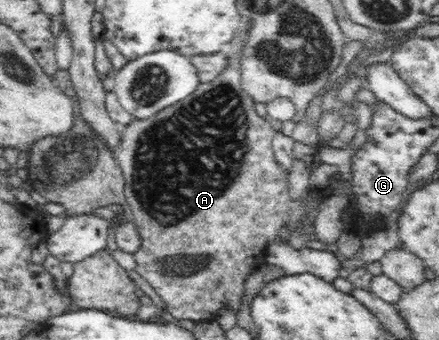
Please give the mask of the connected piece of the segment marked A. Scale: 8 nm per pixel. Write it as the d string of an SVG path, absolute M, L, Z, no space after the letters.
M243 20L243 25L230 41L231 51L226 55L226 66L220 76L215 77L211 82L200 83L186 98L156 111L146 120L133 118L125 126L125 131L123 131L120 140L120 147L115 151L116 162L120 165L120 170L125 179L125 202L132 209L131 213L133 213L133 219L130 222L134 225L139 236L139 247L137 247L137 251L132 253L133 258L135 258L135 273L138 273L147 283L150 283L155 293L163 301L164 309L169 315L173 316L172 319L177 321L190 319L196 323L200 320L215 320L222 307L223 309L225 307L232 309L233 313L237 314L237 311L241 309L243 297L247 295L247 288L245 288L244 283L247 283L251 273L257 271L261 265L265 265L267 243L271 243L277 238L281 223L285 223L287 219L291 219L291 223L293 223L293 219L301 213L301 205L297 203L297 199L289 199L289 195L287 195L287 189L285 189L286 172L279 169L279 165L275 163L273 147L271 147L271 159L269 159L267 145L273 145L272 141L276 131L266 118L259 116L259 113L255 110L253 99L250 99L245 91L241 89L239 61L248 29L253 29L253 26L253 21Z

